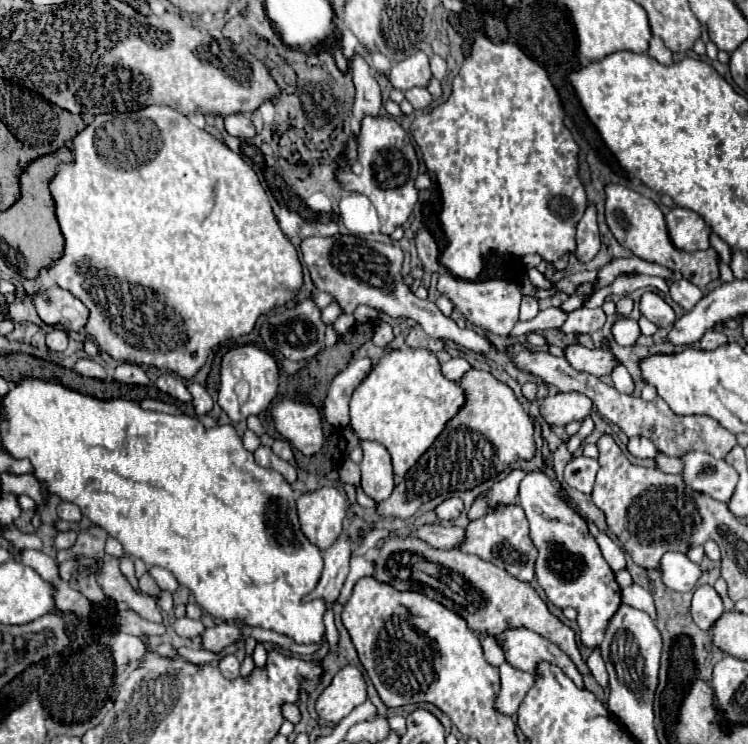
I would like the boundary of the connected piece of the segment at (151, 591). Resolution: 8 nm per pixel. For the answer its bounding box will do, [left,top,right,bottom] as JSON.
[138,573,160,597]

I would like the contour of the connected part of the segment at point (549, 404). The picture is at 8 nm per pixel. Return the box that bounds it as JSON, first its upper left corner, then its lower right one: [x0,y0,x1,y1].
[540,393,592,425]

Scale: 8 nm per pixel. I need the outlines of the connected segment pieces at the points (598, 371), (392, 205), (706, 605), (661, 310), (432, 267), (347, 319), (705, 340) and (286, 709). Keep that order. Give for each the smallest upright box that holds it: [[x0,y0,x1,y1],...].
[[566,343,618,377],[338,117,418,235],[692,585,724,631],[640,293,676,327],[414,231,442,273],[334,315,354,339],[700,329,728,351],[282,703,302,724]]

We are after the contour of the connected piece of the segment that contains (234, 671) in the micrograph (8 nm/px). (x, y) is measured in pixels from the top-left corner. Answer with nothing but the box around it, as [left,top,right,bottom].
[220,655,240,679]

